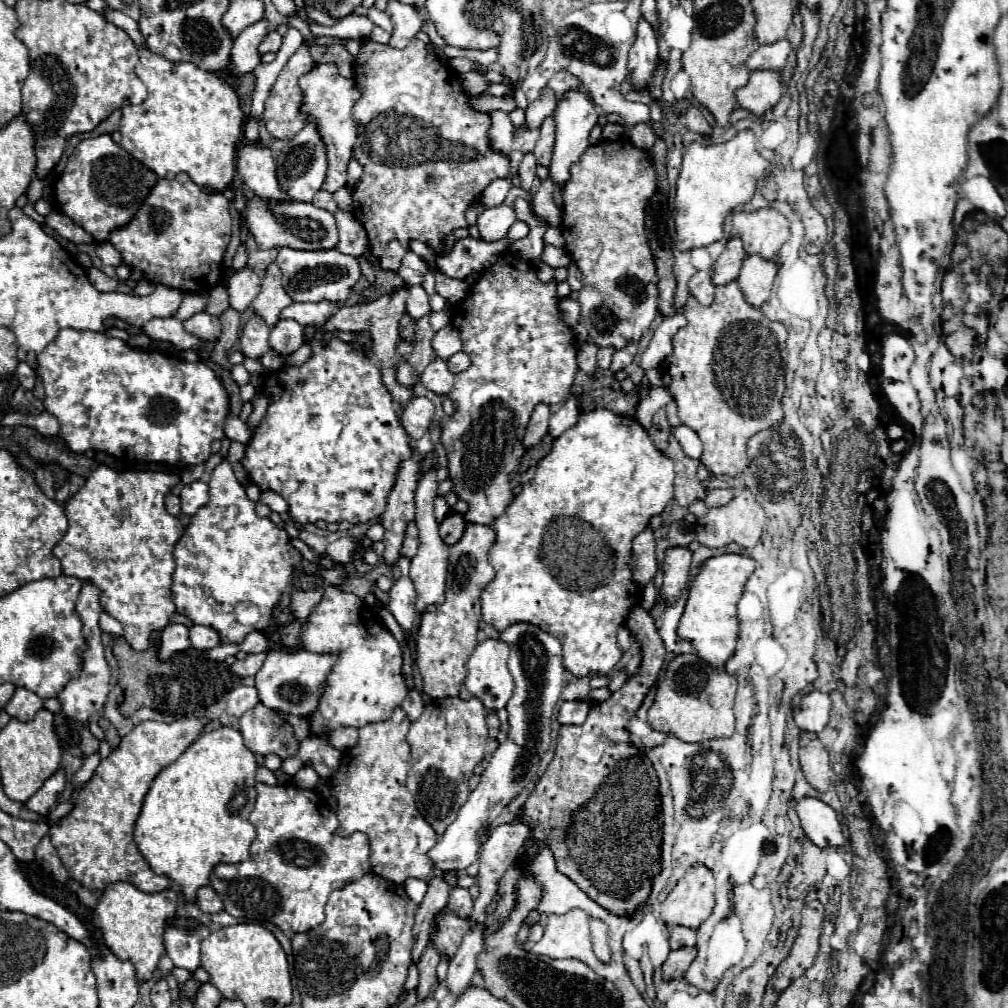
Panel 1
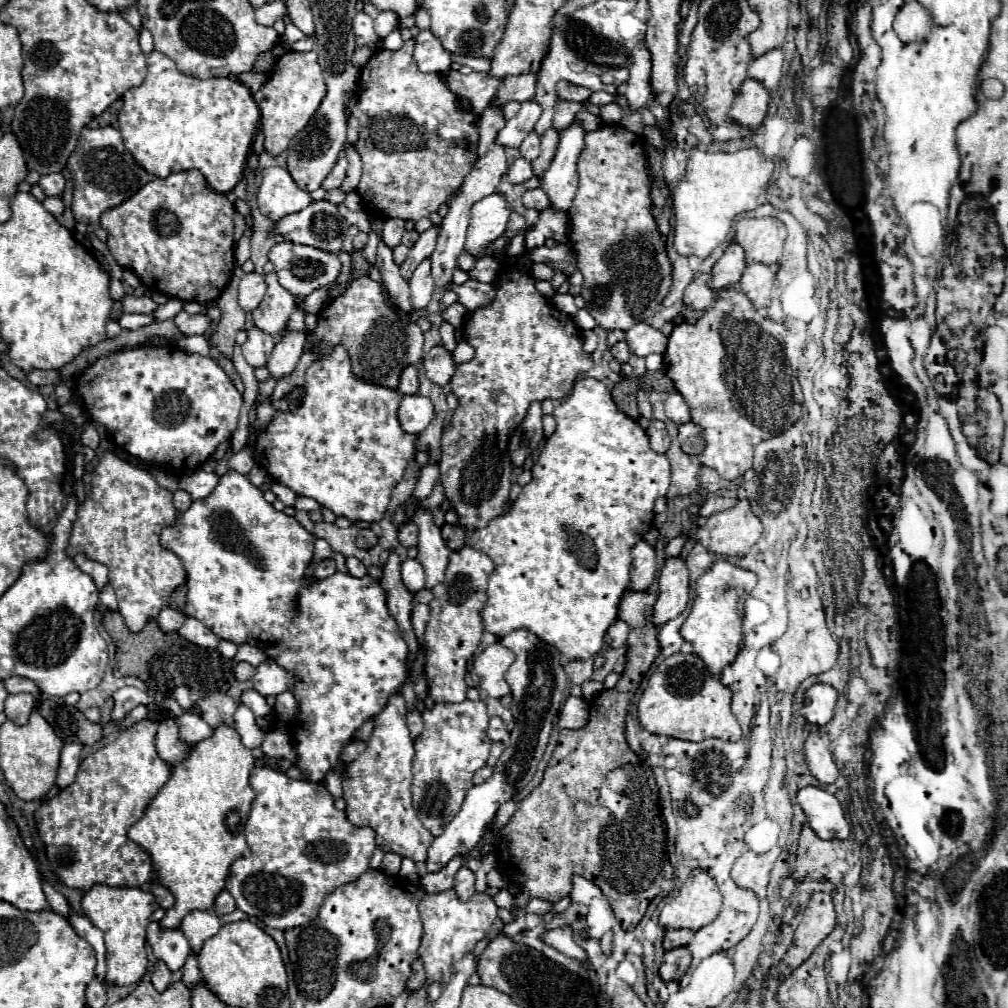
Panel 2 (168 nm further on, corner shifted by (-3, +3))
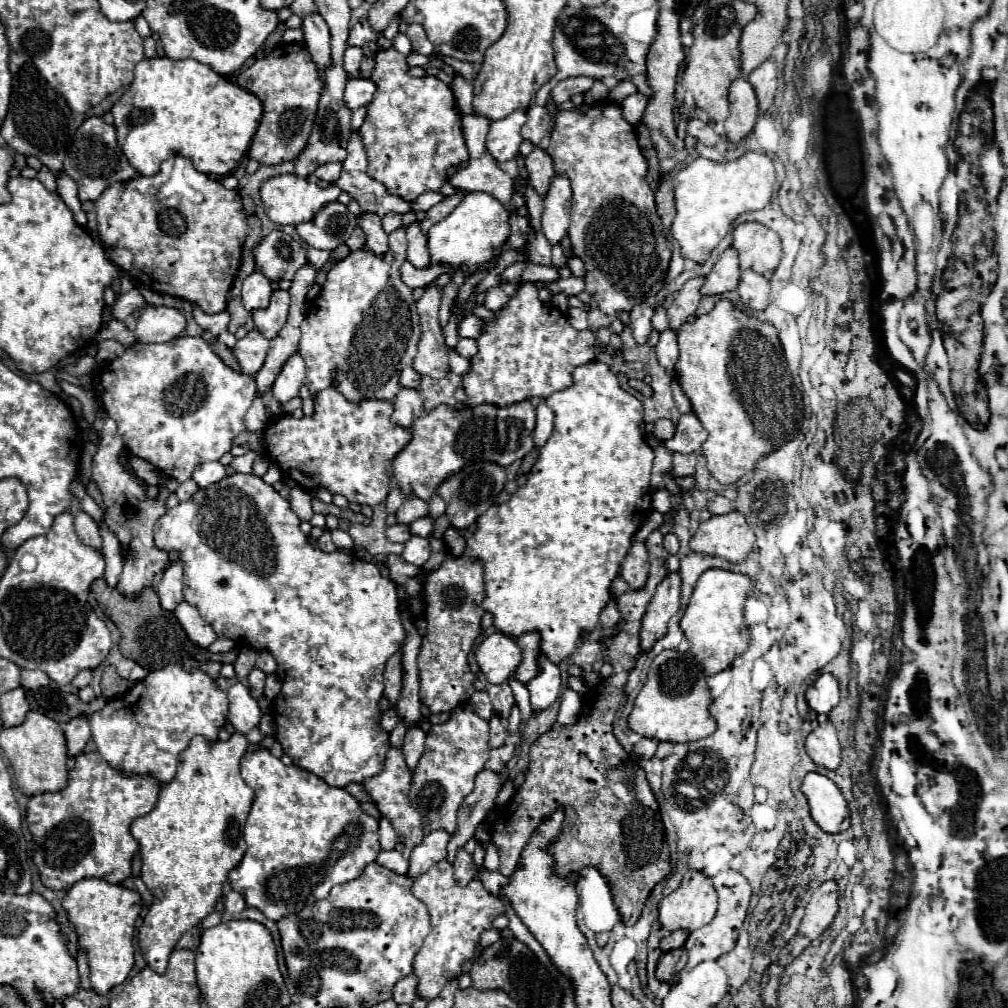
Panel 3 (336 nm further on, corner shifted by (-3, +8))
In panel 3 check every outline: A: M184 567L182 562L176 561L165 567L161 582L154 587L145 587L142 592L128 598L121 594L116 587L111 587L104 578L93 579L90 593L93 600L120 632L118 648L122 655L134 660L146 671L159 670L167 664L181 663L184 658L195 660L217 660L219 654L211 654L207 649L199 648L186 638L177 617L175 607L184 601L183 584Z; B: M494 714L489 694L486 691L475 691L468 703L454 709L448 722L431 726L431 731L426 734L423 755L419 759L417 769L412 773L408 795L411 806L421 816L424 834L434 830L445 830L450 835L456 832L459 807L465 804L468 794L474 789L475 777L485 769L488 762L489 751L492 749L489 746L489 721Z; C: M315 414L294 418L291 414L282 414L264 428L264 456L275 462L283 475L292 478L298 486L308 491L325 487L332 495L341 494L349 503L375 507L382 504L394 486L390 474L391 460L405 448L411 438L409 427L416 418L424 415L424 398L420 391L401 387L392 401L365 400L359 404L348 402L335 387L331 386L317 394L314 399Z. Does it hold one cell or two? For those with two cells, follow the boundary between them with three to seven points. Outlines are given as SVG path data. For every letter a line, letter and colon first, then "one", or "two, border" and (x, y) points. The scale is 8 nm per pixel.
A: two, border (154, 587), (154, 592), (158, 596), (160, 605), (165, 610), (173, 611)
B: two, border (468, 703), (468, 706), (475, 713), (488, 721)
C: two, border (392, 400), (393, 409), (389, 418), (397, 425), (408, 429)

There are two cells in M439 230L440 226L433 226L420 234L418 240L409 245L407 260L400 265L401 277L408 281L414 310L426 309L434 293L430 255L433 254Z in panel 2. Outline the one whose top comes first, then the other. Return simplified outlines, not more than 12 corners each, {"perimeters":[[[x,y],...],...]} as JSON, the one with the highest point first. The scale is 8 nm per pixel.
{"perimeters":[[[440,226],[409,245],[400,274],[409,282],[418,265],[433,254]],[[430,258],[408,285],[413,309],[426,309],[435,289]]]}

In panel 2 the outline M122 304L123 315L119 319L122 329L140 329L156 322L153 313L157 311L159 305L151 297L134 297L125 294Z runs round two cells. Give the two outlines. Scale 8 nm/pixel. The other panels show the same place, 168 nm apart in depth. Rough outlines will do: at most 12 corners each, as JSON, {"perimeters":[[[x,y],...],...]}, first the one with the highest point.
{"perimeters":[[[126,295],[124,314],[153,314],[159,305],[151,297]],[[124,314],[122,329],[140,329],[156,322],[153,314]]]}

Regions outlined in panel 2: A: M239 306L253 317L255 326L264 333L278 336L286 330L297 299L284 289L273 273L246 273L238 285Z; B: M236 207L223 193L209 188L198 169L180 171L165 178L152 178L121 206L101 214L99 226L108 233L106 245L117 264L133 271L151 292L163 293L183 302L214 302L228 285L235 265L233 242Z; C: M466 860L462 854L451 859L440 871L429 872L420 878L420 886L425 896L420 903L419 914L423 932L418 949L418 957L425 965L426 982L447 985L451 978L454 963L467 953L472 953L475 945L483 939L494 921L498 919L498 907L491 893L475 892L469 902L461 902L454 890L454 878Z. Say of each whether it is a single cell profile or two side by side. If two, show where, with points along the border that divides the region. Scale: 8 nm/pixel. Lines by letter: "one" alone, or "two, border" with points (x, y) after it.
A: two, border (264, 275), (266, 290), (257, 306), (249, 312)
B: one
C: two, border (453, 889), (448, 888), (440, 893), (425, 893)

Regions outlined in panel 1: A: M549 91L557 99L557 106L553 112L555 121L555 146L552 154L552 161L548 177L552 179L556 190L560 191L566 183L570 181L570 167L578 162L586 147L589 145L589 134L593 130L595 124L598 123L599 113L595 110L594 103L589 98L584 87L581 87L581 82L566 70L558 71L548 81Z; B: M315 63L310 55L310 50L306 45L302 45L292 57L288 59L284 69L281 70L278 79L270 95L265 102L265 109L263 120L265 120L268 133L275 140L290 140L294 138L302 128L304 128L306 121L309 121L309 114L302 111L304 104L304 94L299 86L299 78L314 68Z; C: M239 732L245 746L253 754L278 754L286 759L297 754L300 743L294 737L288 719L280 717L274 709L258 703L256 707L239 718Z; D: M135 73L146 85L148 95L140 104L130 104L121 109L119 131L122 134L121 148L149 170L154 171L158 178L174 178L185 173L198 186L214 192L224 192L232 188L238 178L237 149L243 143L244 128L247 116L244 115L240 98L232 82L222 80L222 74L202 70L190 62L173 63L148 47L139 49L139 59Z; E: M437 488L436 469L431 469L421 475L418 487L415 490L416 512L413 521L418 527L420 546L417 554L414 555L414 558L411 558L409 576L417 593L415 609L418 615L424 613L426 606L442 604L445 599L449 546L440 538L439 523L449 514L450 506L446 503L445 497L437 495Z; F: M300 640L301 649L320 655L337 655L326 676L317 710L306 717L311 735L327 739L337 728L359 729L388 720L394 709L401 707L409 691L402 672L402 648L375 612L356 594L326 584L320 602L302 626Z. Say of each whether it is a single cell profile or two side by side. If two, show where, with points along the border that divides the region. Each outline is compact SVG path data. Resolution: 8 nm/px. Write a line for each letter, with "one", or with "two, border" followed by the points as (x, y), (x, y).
A: two, border (581, 87), (579, 90), (568, 91), (557, 101)
B: one
C: one
D: one
E: two, border (436, 494), (432, 509), (438, 523)
F: one

